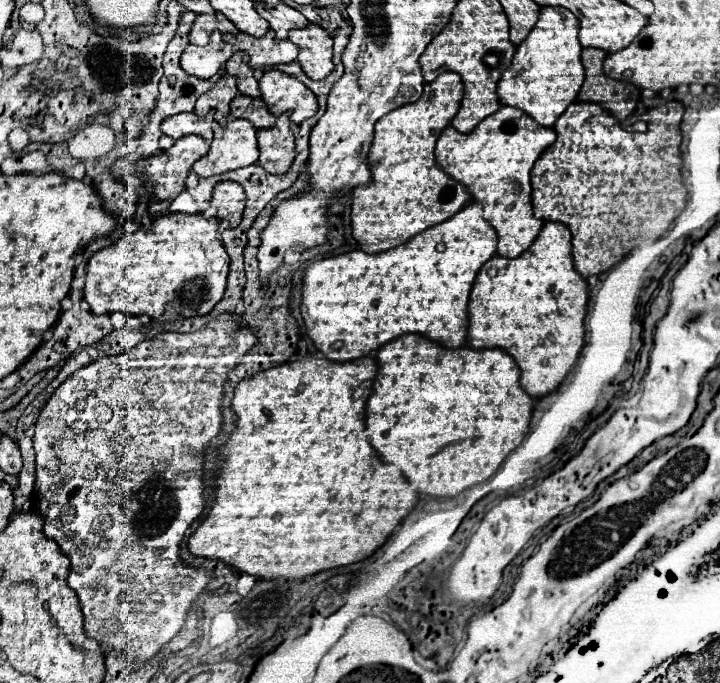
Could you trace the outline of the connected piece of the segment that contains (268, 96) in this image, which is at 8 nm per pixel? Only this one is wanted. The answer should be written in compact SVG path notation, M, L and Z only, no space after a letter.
M268 70L260 78L258 86L264 104L274 116L292 112L292 122L300 124L318 112L316 96L294 76L288 76L280 70Z

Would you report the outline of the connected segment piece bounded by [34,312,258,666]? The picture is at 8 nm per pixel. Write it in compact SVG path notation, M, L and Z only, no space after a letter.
M222 312L204 328L184 334L184 332L158 332L150 340L142 340L134 350L124 352L120 356L98 358L96 362L76 370L68 380L64 380L58 390L50 396L50 400L40 410L40 416L34 426L34 452L36 452L36 496L38 496L38 512L44 520L44 534L54 540L64 556L70 558L70 574L68 586L76 592L82 614L84 614L84 632L88 638L96 640L104 652L118 652L124 656L138 654L138 666L144 666L152 660L184 626L186 616L192 604L200 598L208 580L212 580L212 572L206 568L188 568L180 560L180 542L186 534L186 528L202 514L206 502L206 486L204 486L204 460L210 442L218 438L222 432L222 398L224 384L228 382L228 374L238 366L238 360L248 354L258 342L258 336L252 328L248 328L242 318L234 312Z

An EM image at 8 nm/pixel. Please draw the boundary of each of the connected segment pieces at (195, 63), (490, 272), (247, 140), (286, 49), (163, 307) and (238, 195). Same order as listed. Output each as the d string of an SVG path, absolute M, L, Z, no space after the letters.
M210 40L206 46L190 44L182 52L180 66L186 70L186 74L192 74L196 78L212 78L232 54L232 44L224 40Z
M546 222L536 242L518 258L506 260L504 256L492 256L478 272L474 288L470 292L470 326L468 346L472 348L504 348L514 356L522 370L522 388L534 396L546 396L554 392L568 370L576 364L580 348L584 344L584 316L588 306L588 284L574 268L572 260L572 236L566 224Z
M230 120L226 126L214 122L214 140L204 158L194 164L198 176L224 174L258 162L256 128L248 120Z
M240 32L234 38L234 48L248 52L250 56L248 64L252 68L288 64L288 62L294 62L298 56L298 48L290 40L276 40L274 34L256 38L256 36Z
M166 214L166 216L160 216L154 220L154 224L146 230L141 227L132 234L124 234L116 244L96 252L90 260L88 260L88 266L86 266L86 286L84 286L84 300L88 302L90 310L94 314L112 314L116 310L120 312L126 312L126 314L134 314L134 316L140 316L140 314L146 314L150 316L152 320L158 320L158 322L164 322L164 320L178 320L178 318L190 318L190 316L204 316L208 314L218 302L220 298L224 296L224 290L226 290L226 276L228 276L228 264L230 264L230 258L222 246L222 240L220 240L220 234L218 234L218 220L216 218L204 218L202 214Z
M228 180L216 184L212 194L212 206L218 212L216 214L218 220L228 220L230 228L236 228L242 220L244 204L246 204L246 194L240 184Z

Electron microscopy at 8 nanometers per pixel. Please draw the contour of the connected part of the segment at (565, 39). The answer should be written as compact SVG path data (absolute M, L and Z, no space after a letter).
M544 6L540 10L540 18L524 38L524 42L516 48L516 56L512 66L502 74L498 82L498 98L506 106L514 106L532 116L540 126L554 126L558 116L578 98L578 90L584 84L584 66L582 66L582 46L578 42L578 18L560 6Z

